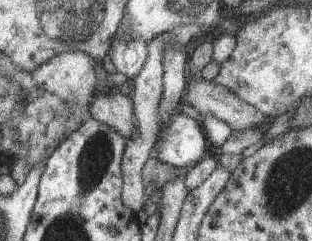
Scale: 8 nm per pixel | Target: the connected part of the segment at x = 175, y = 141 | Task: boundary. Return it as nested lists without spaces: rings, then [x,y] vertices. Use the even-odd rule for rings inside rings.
[[[174,113],[157,142],[158,160],[175,167],[194,166],[204,152],[207,152],[206,136],[200,123],[187,115]]]

